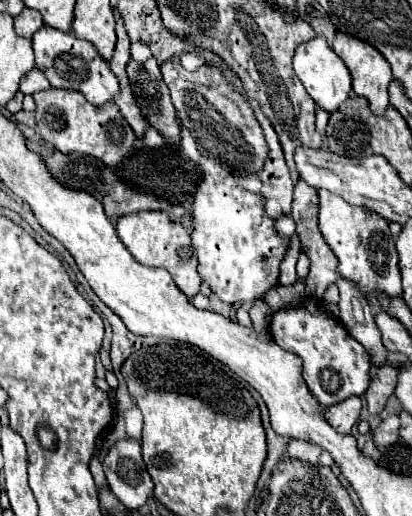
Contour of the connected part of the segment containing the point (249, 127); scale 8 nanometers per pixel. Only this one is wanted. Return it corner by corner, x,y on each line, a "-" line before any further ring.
171,58
161,64
160,70
167,88
171,90
171,100
177,108
179,120
195,138
199,152
225,168
231,176
257,174
269,154
263,130
255,120
249,100
231,86
221,68
203,64
197,72
187,72
180,59

